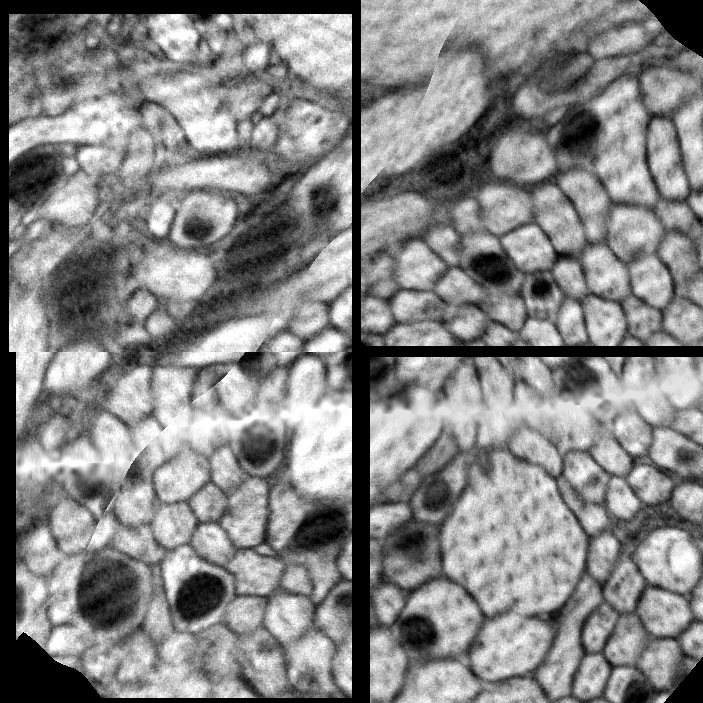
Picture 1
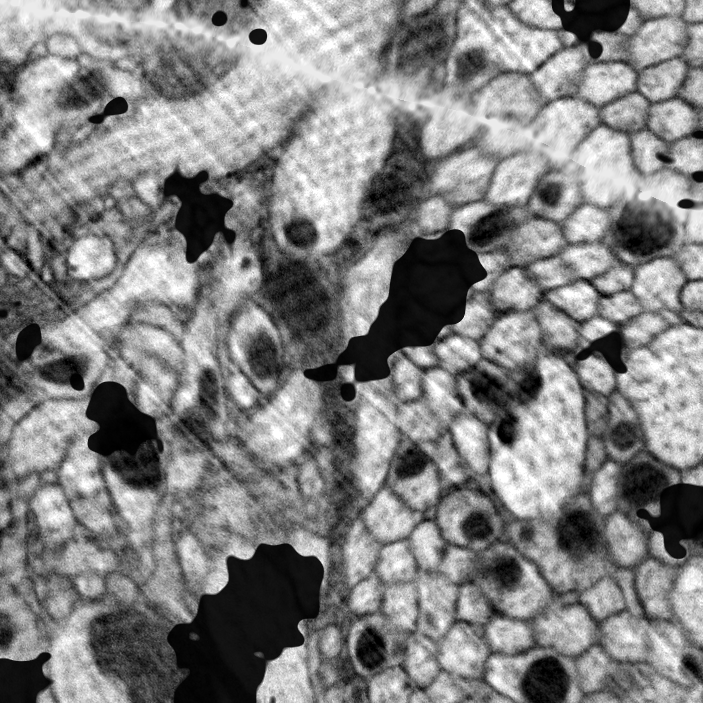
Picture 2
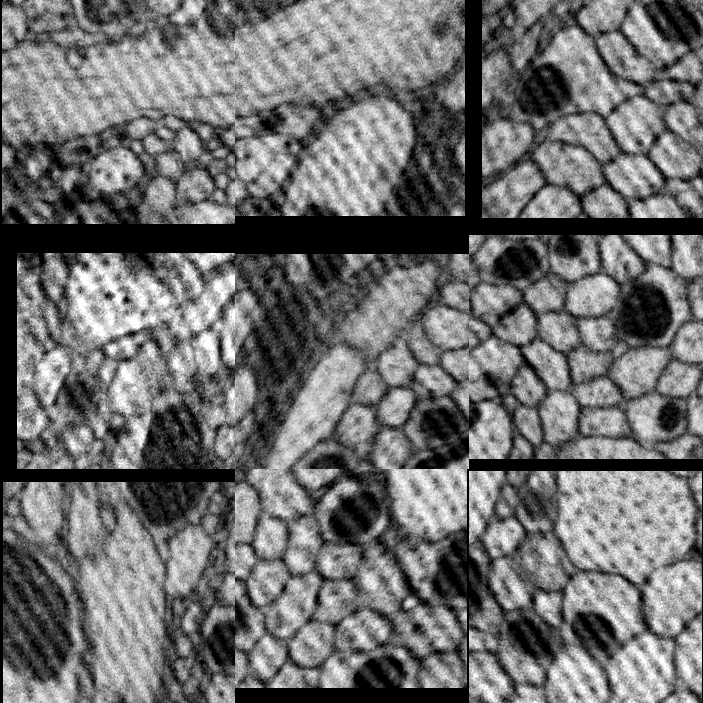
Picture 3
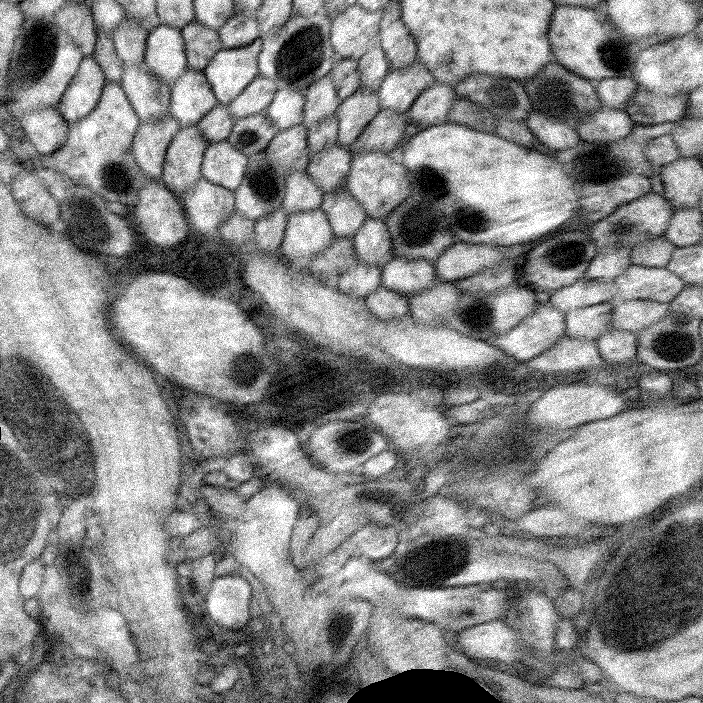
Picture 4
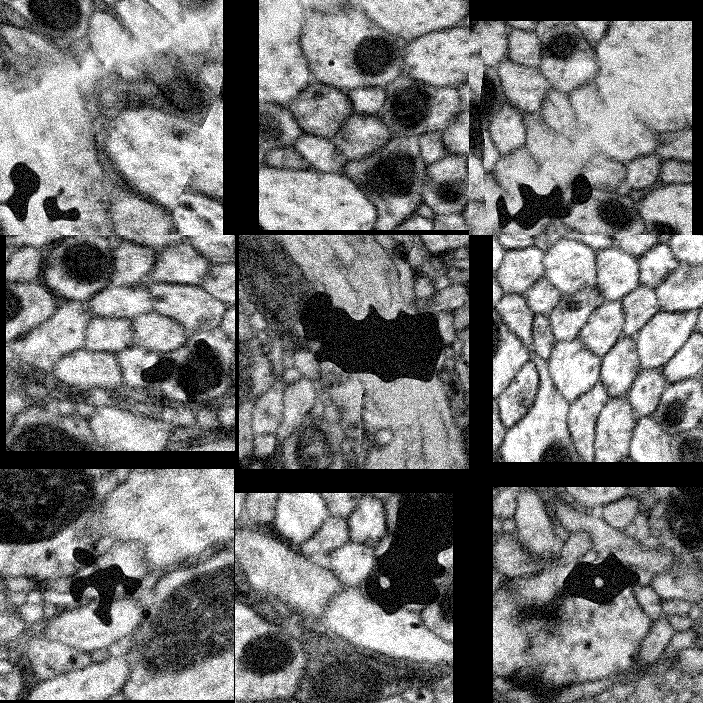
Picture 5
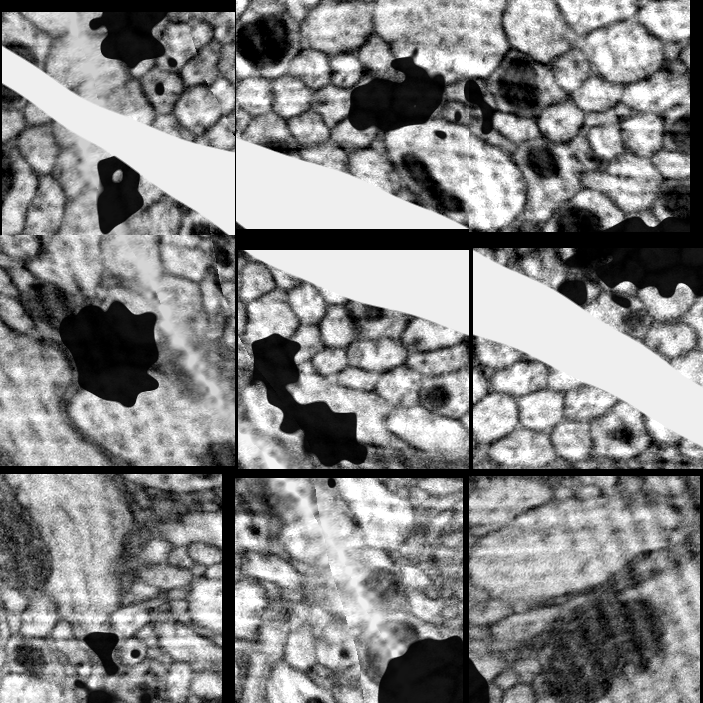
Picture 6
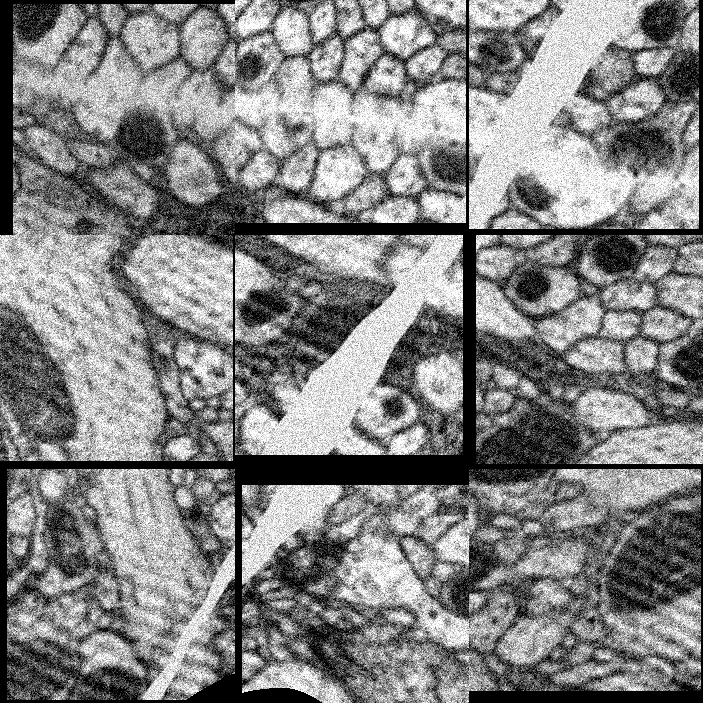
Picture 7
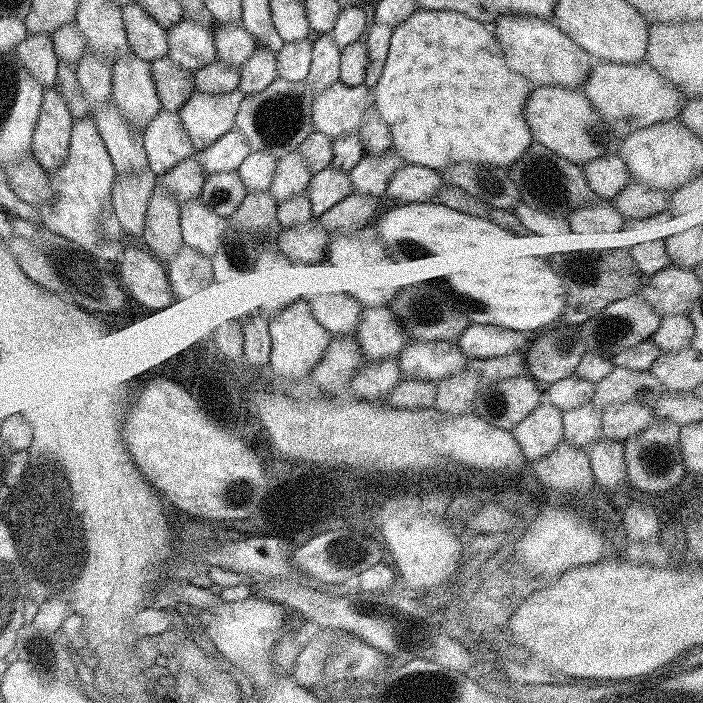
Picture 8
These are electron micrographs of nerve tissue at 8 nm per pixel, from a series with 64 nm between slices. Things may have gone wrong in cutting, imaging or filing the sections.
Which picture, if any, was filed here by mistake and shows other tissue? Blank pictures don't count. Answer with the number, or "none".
none

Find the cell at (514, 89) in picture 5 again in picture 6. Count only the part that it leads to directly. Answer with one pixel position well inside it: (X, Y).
(336, 29)

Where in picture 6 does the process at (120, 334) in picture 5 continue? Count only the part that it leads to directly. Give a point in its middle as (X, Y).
(541, 411)

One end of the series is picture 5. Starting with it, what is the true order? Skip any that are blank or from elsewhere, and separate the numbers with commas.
5, 3, 7, 1, 4, 2, 8, 6

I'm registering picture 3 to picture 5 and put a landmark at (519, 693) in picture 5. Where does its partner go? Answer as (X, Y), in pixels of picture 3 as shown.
(61, 187)

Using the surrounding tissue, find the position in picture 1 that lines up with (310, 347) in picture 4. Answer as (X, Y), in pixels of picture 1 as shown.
(297, 264)

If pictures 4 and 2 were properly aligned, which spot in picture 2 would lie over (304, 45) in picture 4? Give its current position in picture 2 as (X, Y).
(657, 228)

